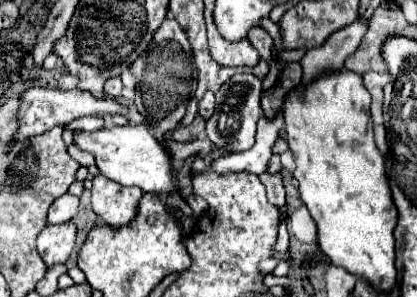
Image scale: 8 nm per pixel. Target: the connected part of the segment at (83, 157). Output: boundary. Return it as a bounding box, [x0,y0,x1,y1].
[69,143,95,167]

